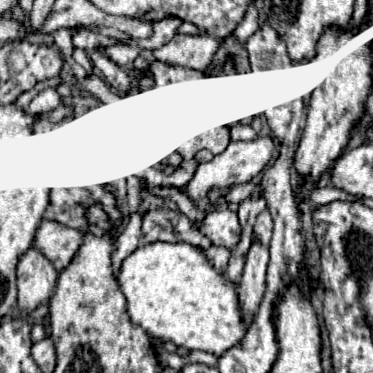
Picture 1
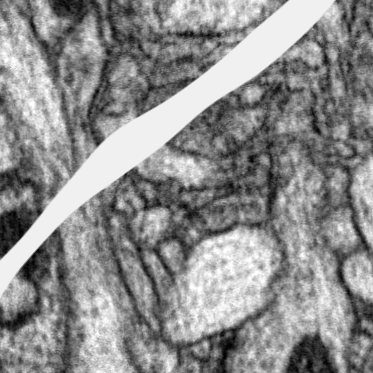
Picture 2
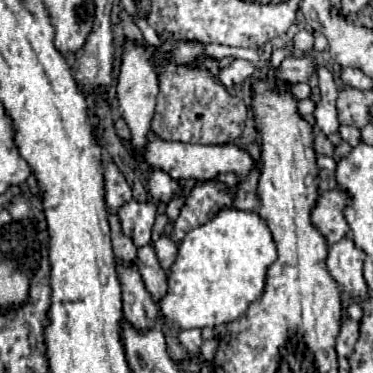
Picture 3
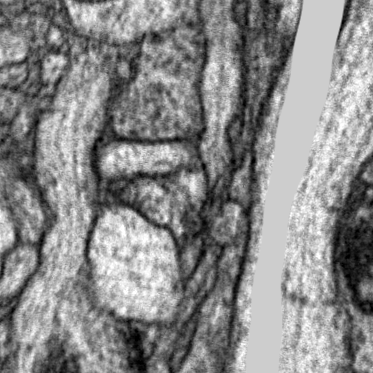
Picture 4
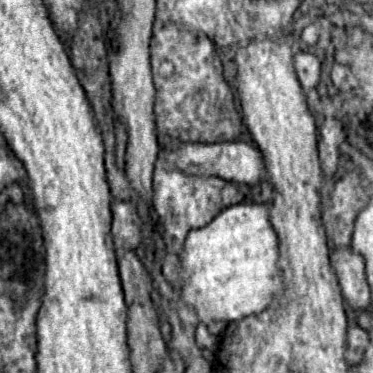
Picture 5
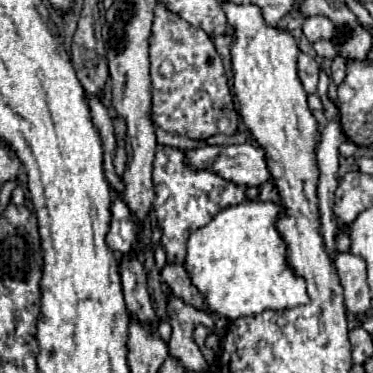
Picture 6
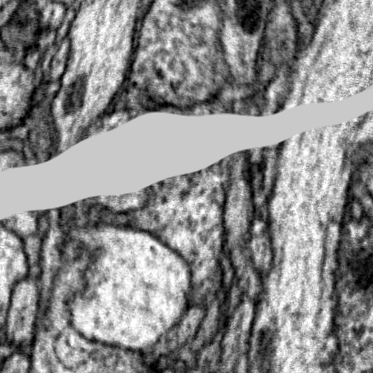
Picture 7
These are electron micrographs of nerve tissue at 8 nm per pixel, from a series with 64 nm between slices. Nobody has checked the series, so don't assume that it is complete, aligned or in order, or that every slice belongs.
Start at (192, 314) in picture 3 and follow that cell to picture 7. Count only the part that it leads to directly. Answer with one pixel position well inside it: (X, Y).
(135, 290)

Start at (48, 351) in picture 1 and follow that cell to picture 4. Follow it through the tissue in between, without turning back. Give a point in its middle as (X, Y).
(0, 332)

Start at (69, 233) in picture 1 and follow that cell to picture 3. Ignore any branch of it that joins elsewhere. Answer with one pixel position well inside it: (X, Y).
(328, 216)

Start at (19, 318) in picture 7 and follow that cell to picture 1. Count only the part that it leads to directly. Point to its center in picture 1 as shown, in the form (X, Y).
(35, 279)

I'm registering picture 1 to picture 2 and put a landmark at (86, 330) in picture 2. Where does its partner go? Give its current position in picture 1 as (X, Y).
(312, 346)

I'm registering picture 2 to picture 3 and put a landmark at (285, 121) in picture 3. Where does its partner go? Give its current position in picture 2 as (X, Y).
(298, 133)

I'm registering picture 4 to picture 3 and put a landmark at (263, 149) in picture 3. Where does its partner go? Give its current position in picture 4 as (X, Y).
(90, 147)

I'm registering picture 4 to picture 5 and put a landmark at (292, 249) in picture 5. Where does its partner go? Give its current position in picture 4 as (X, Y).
(73, 248)

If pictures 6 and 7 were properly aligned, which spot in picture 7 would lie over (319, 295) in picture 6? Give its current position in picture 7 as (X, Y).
(59, 321)

